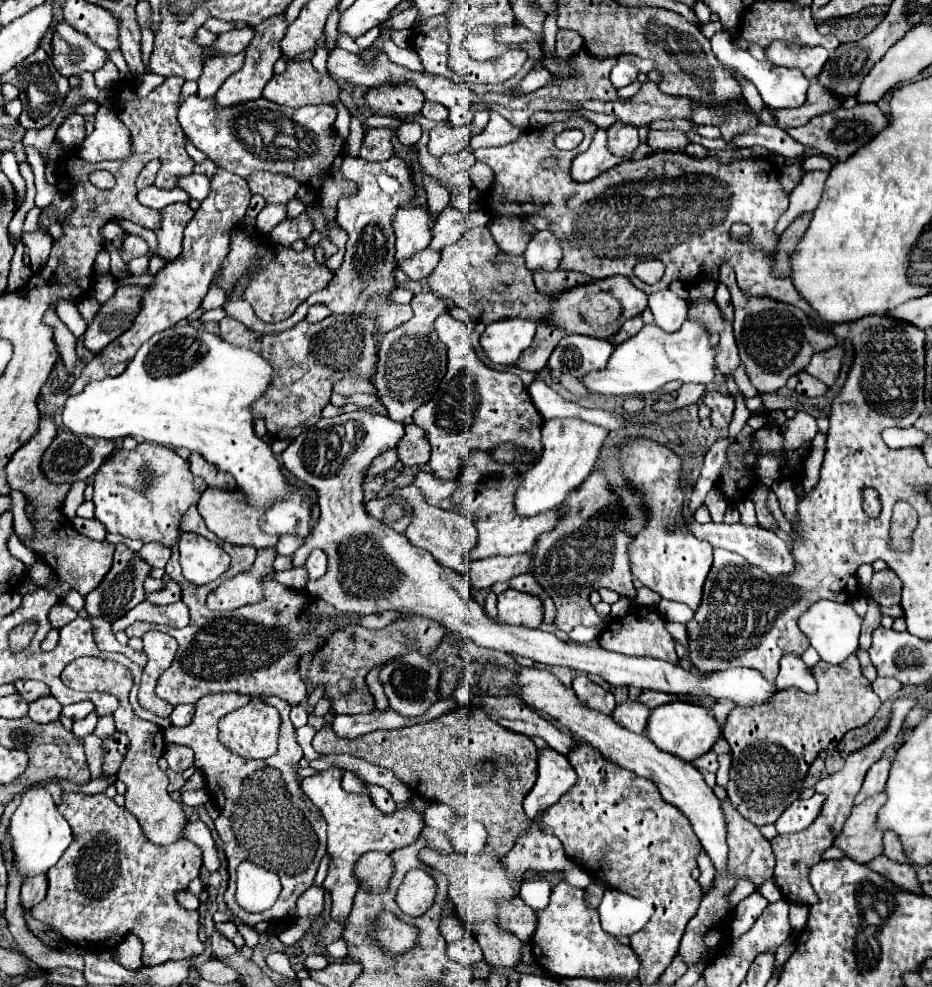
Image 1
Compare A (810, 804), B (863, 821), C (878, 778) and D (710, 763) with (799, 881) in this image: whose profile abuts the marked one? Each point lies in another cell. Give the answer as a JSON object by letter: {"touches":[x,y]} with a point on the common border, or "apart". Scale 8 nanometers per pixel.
{"A":{"touches":[814,820]},"B":{"touches":[843,826]},"C":{"touches":[867,771]},"D":"apart"}

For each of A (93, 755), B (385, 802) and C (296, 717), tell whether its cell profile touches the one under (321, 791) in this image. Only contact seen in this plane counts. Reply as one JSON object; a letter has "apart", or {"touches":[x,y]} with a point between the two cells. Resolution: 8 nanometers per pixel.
{"A":"apart","B":{"touches":[379,808]},"C":"apart"}

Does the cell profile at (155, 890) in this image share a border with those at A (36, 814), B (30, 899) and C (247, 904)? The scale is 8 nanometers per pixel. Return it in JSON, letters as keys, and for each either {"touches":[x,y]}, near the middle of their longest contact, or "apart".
{"A":{"touches":[71,832]},"B":{"touches":[45,893]},"C":"apart"}

